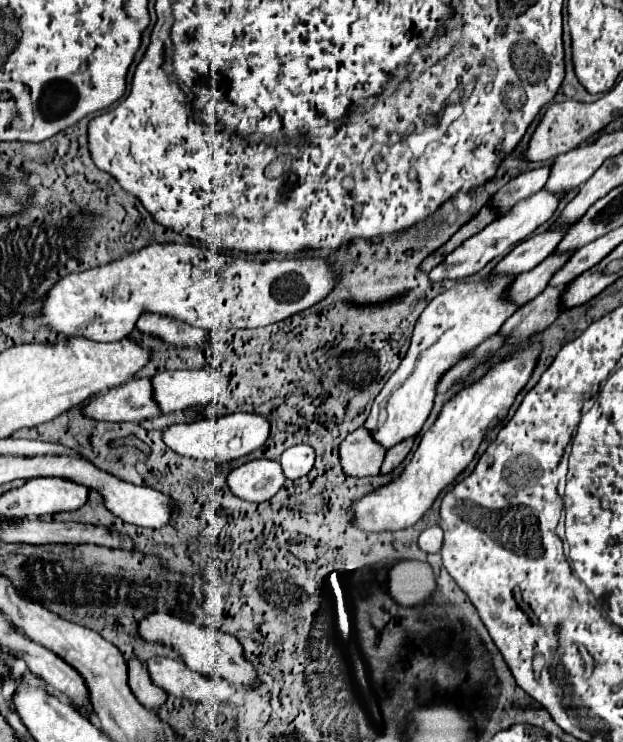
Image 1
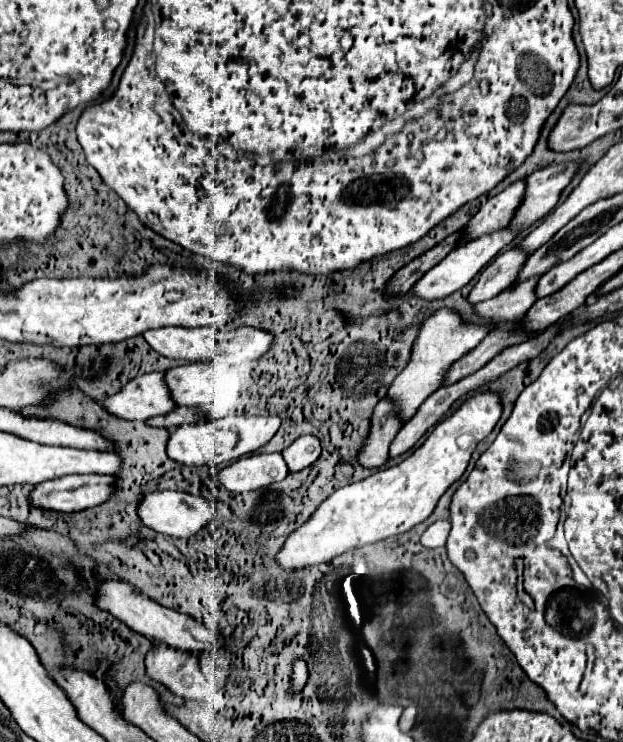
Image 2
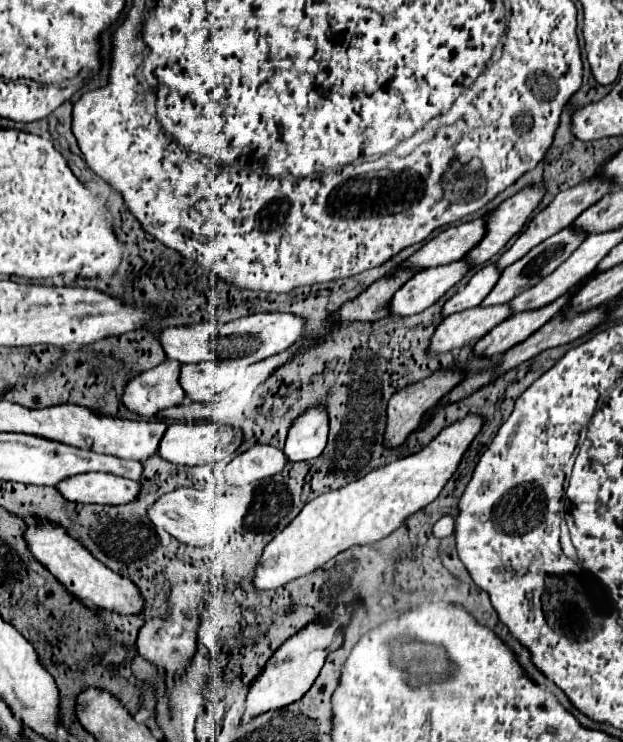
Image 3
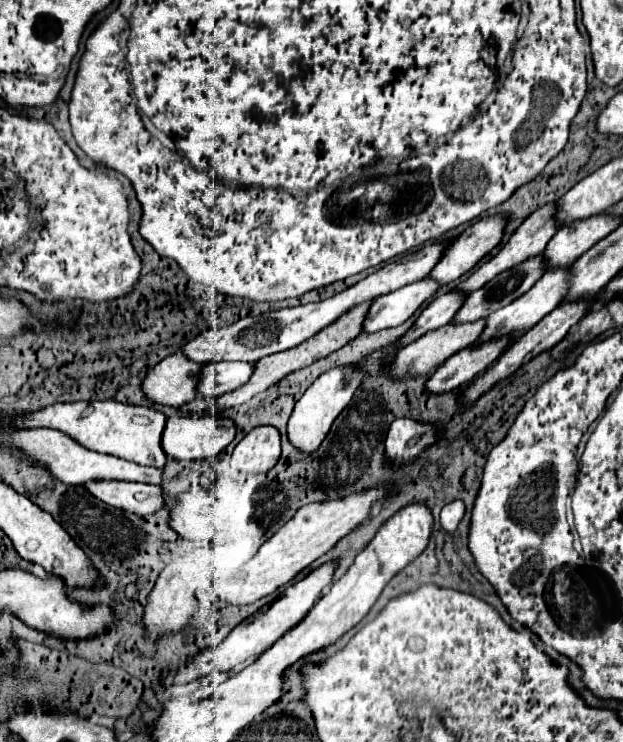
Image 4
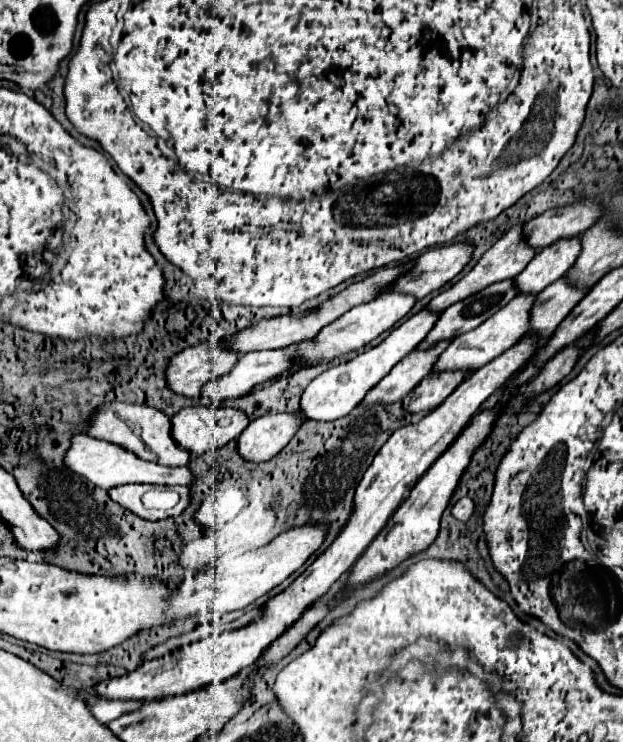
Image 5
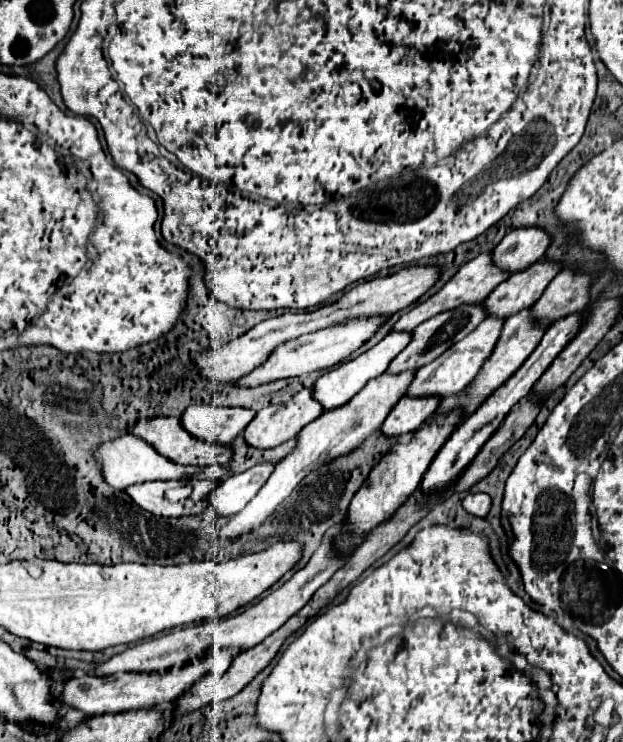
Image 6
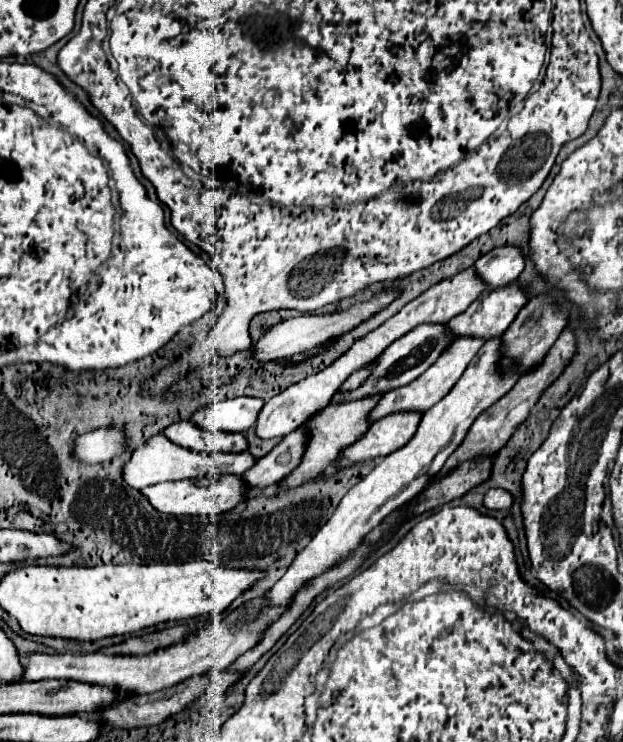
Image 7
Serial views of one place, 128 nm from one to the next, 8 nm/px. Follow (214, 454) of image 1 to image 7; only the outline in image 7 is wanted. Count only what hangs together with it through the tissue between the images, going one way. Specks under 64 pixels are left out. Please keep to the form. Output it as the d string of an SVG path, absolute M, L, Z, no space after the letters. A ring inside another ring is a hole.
M238 396L212 406L200 408L192 422L202 430L224 430L224 432L244 432L256 424L264 400L252 396Z

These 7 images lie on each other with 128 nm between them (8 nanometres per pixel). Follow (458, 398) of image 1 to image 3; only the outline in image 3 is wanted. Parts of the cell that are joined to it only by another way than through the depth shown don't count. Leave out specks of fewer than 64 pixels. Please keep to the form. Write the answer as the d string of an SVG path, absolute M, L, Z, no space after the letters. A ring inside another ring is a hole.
M472 414L444 428L424 450L376 468L344 488L310 500L300 514L266 544L254 568L252 586L256 590L280 588L304 574L310 574L350 546L370 544L394 532L410 514L424 508L440 494L480 428L480 416Z

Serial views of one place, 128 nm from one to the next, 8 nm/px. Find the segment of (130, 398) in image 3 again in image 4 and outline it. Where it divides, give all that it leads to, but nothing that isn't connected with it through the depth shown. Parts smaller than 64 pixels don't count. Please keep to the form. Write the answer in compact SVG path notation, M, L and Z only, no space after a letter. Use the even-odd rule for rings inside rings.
M176 352L148 372L148 380L144 380L144 394L158 404L180 408L196 398L196 384L204 366L206 364L184 356L184 352Z

